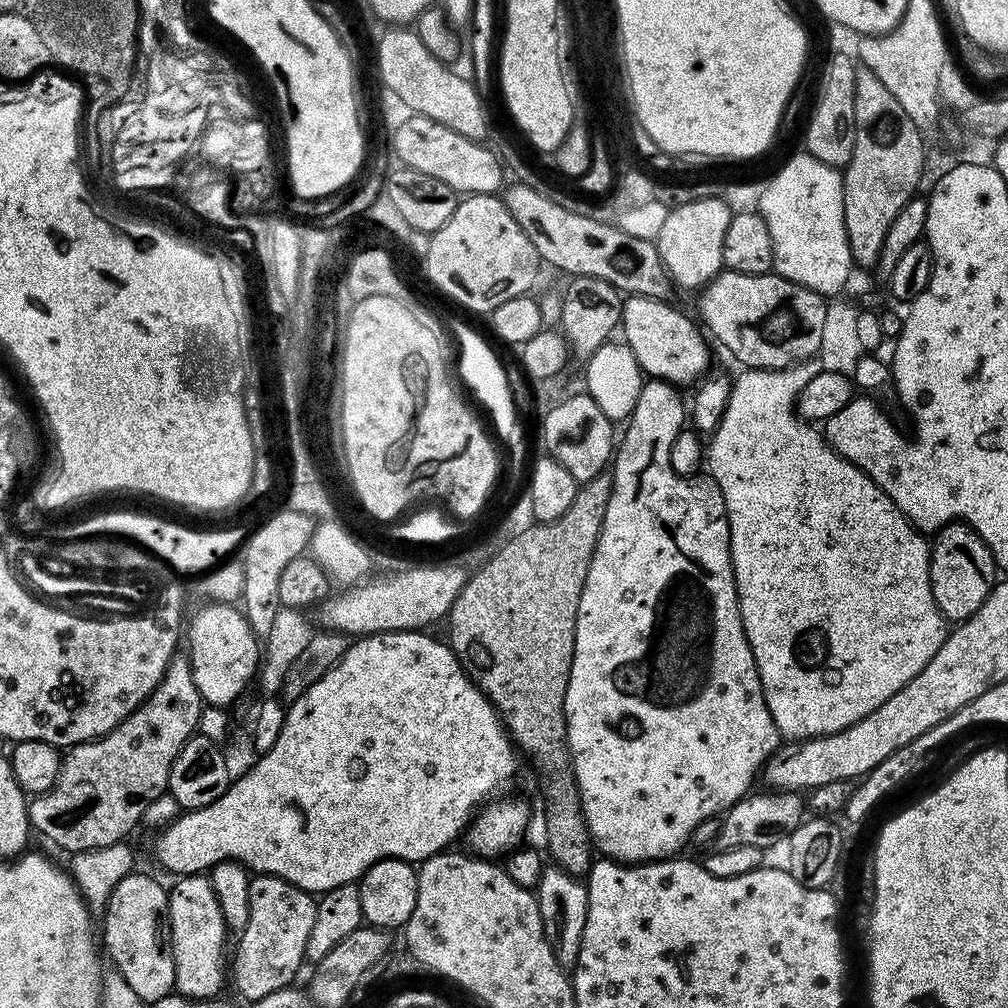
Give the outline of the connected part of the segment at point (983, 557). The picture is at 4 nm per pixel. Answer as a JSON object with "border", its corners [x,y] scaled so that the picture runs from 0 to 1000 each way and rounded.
{"border":[[[945,518],[937,521],[928,529],[923,540],[921,568],[927,597],[937,610],[938,616],[961,615],[966,605],[970,605],[970,601],[974,601],[974,597],[978,597],[978,593],[983,589],[990,575],[988,567],[990,568],[990,561],[984,547],[962,521]]]}

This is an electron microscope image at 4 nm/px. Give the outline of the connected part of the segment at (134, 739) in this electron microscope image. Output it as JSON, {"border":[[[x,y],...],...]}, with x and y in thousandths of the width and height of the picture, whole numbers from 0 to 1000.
{"border":[[[186,650],[171,652],[162,673],[153,686],[104,730],[74,738],[63,747],[60,767],[54,780],[48,786],[39,787],[29,797],[28,815],[52,837],[64,841],[67,847],[93,843],[101,839],[118,837],[123,828],[136,816],[140,816],[145,800],[153,793],[167,786],[169,760],[177,752],[179,741],[195,725],[200,695],[196,681],[192,681],[192,669]]]}

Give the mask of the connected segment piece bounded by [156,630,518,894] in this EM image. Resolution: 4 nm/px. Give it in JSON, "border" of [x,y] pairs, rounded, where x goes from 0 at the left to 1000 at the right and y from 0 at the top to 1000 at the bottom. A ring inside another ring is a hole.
{"border":[[[421,625],[371,628],[369,630],[358,630],[352,637],[346,638],[345,648],[341,650],[317,676],[312,677],[298,692],[290,698],[285,699],[282,715],[280,716],[280,728],[276,728],[276,736],[272,736],[272,740],[268,740],[268,744],[257,751],[258,755],[256,755],[250,763],[248,763],[243,770],[236,771],[235,774],[233,771],[233,773],[227,777],[225,784],[220,788],[220,792],[216,792],[208,800],[200,800],[199,802],[184,805],[182,808],[177,809],[174,813],[159,825],[161,827],[155,833],[156,855],[159,856],[165,864],[175,865],[174,868],[180,870],[202,867],[209,863],[212,858],[218,857],[222,853],[233,853],[235,857],[241,857],[243,861],[249,863],[251,866],[259,869],[275,869],[284,875],[288,875],[292,879],[296,879],[302,885],[320,887],[327,883],[331,883],[335,879],[353,877],[357,870],[367,863],[367,859],[375,856],[376,853],[403,853],[406,855],[426,853],[428,849],[434,849],[435,846],[441,844],[441,842],[447,838],[444,837],[447,833],[452,833],[455,829],[457,832],[458,826],[463,822],[473,803],[485,797],[493,788],[499,787],[496,785],[511,772],[512,750],[514,751],[514,746],[509,739],[508,731],[504,729],[504,723],[501,722],[499,714],[497,714],[496,710],[493,708],[491,700],[481,692],[478,684],[464,672],[463,667],[461,667],[456,659],[456,654],[452,652],[452,648],[448,646],[447,642],[445,642],[439,634],[438,634],[438,636],[432,635],[431,632],[424,631],[424,629],[425,627]]]}

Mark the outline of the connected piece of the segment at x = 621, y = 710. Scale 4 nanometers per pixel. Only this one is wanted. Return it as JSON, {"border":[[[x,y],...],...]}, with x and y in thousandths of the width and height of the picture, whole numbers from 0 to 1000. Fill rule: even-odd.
{"border":[[[650,375],[640,376],[637,391],[633,391],[633,399],[621,418],[623,426],[616,437],[614,434],[609,448],[609,463],[606,465],[605,502],[601,502],[601,514],[597,518],[593,542],[589,546],[589,554],[581,569],[581,581],[573,597],[571,640],[560,701],[563,717],[563,743],[567,746],[567,763],[575,785],[575,803],[583,820],[583,828],[596,850],[624,859],[670,850],[674,846],[671,844],[687,828],[691,828],[695,817],[721,806],[737,790],[747,785],[746,777],[752,774],[758,759],[776,738],[774,725],[770,723],[768,712],[760,700],[748,649],[736,621],[726,564],[724,522],[716,486],[712,486],[704,474],[694,476],[674,472],[665,462],[665,442],[669,442],[669,435],[681,421],[681,397],[671,389],[674,389],[672,382]]]}

